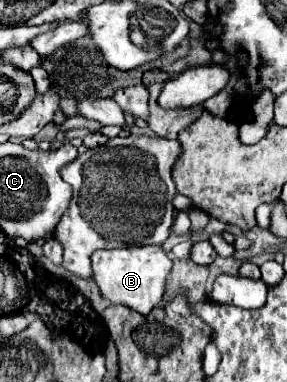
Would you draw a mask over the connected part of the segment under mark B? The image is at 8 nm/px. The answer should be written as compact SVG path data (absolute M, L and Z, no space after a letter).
M158 245L148 247L126 247L112 251L92 253L92 277L100 289L100 295L112 305L126 305L140 315L148 315L154 307L162 305L166 277L172 269L172 261L166 251Z

